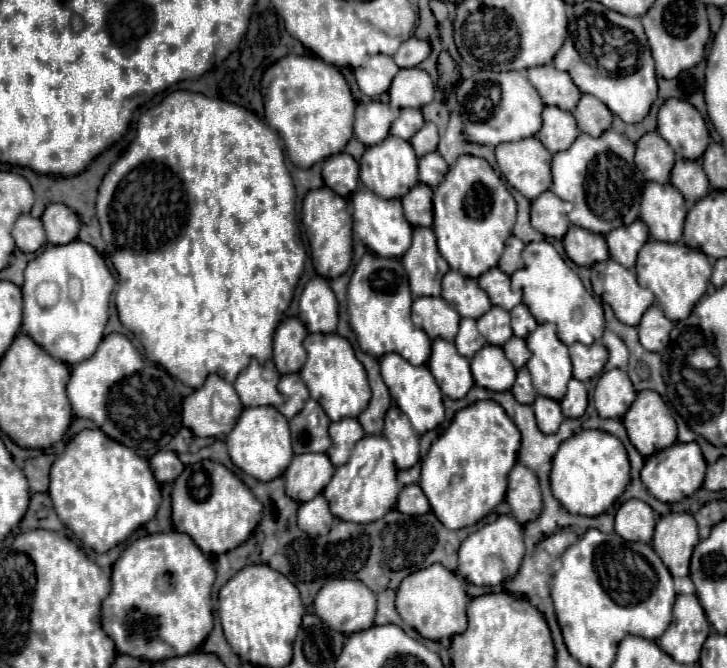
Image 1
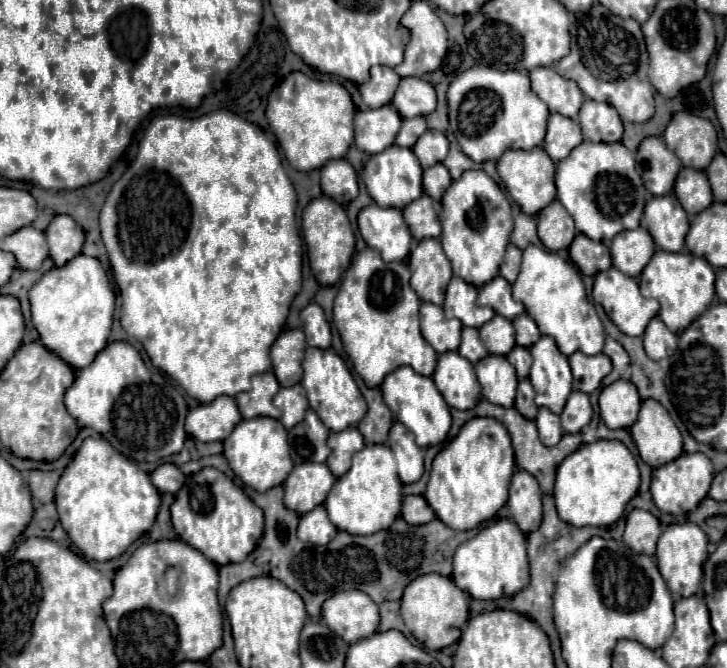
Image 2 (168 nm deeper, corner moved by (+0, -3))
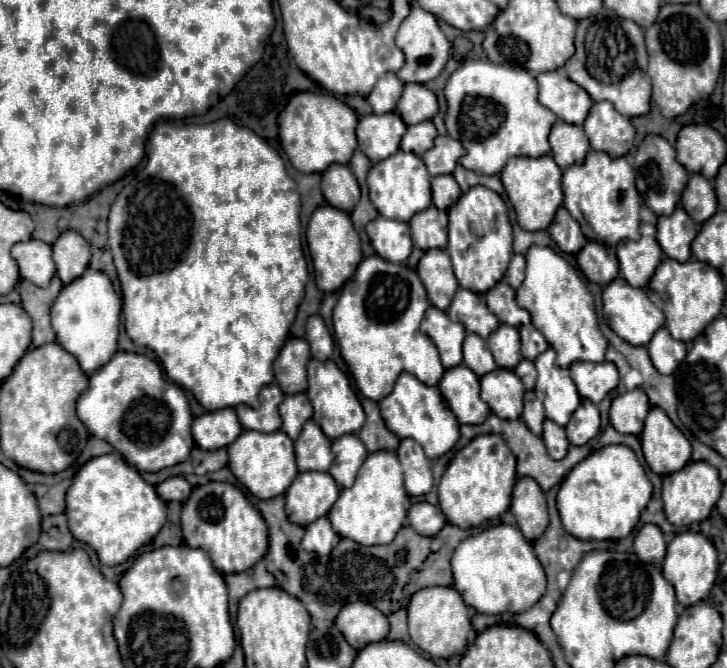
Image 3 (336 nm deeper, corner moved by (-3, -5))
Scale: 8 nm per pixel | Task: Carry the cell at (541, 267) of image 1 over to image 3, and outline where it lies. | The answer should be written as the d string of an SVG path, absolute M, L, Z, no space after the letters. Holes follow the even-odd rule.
M532 245L526 253L526 279L516 291L516 301L532 315L532 325L544 333L550 347L556 351L556 363L570 367L574 361L602 363L608 341L598 327L594 299L584 279L570 267L560 253L550 247Z

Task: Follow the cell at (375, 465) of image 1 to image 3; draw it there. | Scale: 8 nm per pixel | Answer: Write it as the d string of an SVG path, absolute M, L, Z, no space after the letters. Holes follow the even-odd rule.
M376 451L362 463L352 487L340 491L338 501L332 505L328 517L334 531L340 537L348 537L360 545L384 545L394 539L398 529L404 525L410 497L402 479L402 465L394 451Z

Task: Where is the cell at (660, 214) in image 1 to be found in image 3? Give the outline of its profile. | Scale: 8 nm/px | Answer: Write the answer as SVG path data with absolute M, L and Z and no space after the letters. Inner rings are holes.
M680 205L678 209L674 209L674 213L658 217L656 229L658 243L662 245L662 251L668 257L674 257L676 261L688 261L692 257L690 243L696 237L696 223Z

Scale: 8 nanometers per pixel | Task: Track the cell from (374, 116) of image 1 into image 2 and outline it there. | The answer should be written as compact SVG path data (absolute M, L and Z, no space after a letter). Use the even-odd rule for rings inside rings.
M387 105L355 113L355 145L367 155L375 155L393 145L401 127L399 113Z

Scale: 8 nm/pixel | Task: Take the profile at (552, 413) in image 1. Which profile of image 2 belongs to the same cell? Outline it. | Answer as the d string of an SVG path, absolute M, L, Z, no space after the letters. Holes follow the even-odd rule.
M541 407L535 419L535 425L539 429L539 437L547 447L553 447L563 437L563 427L559 427L559 415L547 411L547 407Z

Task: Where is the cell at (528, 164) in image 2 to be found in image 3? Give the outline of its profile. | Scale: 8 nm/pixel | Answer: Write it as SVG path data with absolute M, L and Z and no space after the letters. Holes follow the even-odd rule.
M542 155L536 159L512 157L506 163L506 167L502 169L500 179L504 183L504 189L506 189L510 203L516 209L518 223L526 231L546 229L564 199L564 195L562 195L562 169L558 169L558 165L554 165L554 159L550 155Z

